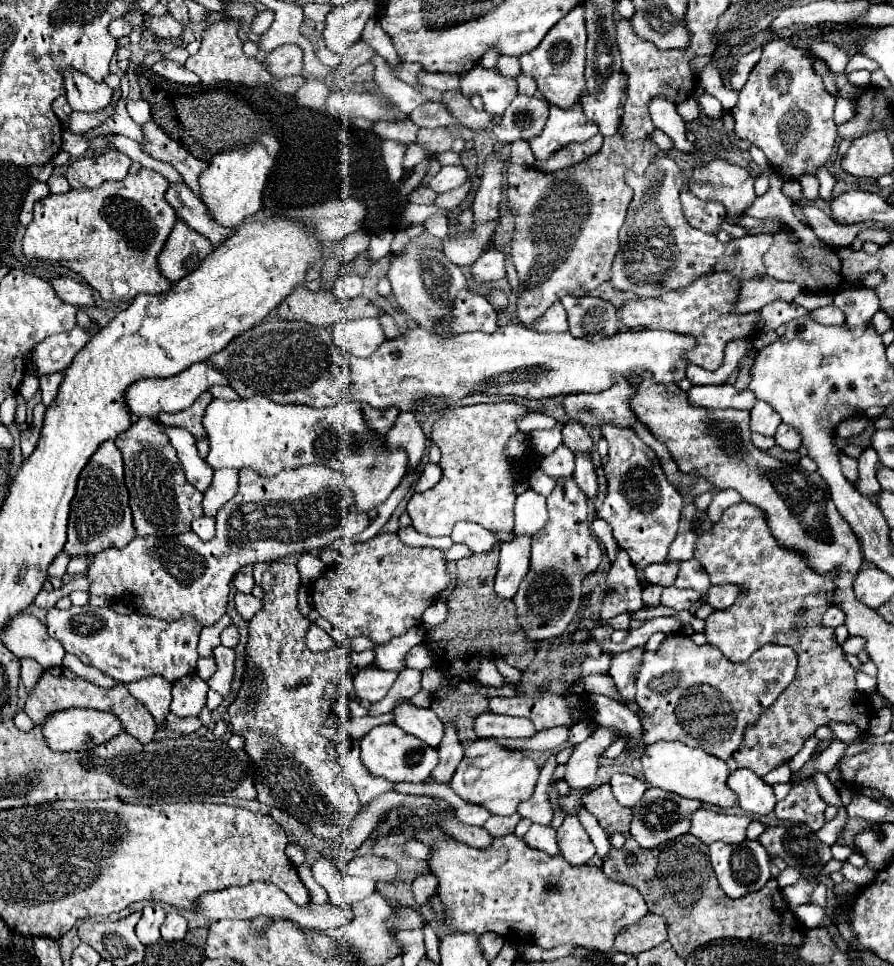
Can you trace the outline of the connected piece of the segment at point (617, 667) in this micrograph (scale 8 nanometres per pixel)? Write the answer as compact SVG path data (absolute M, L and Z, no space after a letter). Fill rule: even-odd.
M634 647L626 653L620 653L612 659L610 665L610 677L614 679L620 695L624 699L634 699L636 693L636 673L640 671L642 665L642 655L644 649L642 647Z

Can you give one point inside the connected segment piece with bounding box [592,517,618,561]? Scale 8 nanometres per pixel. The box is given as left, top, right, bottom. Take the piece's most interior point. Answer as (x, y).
(599, 527)

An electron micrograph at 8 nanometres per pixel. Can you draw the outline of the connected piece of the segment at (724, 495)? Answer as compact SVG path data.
M728 489L719 491L714 498L714 501L710 503L710 507L708 507L708 517L716 523L720 517L722 517L722 511L726 509L726 507L730 507L742 501L740 494L734 490Z

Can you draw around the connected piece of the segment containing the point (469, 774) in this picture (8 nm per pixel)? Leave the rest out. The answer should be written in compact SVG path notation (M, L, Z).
M476 739L464 753L462 763L458 765L450 787L452 791L472 805L488 809L492 815L512 815L516 813L518 803L530 799L538 781L540 769L520 751L506 749L494 741Z

